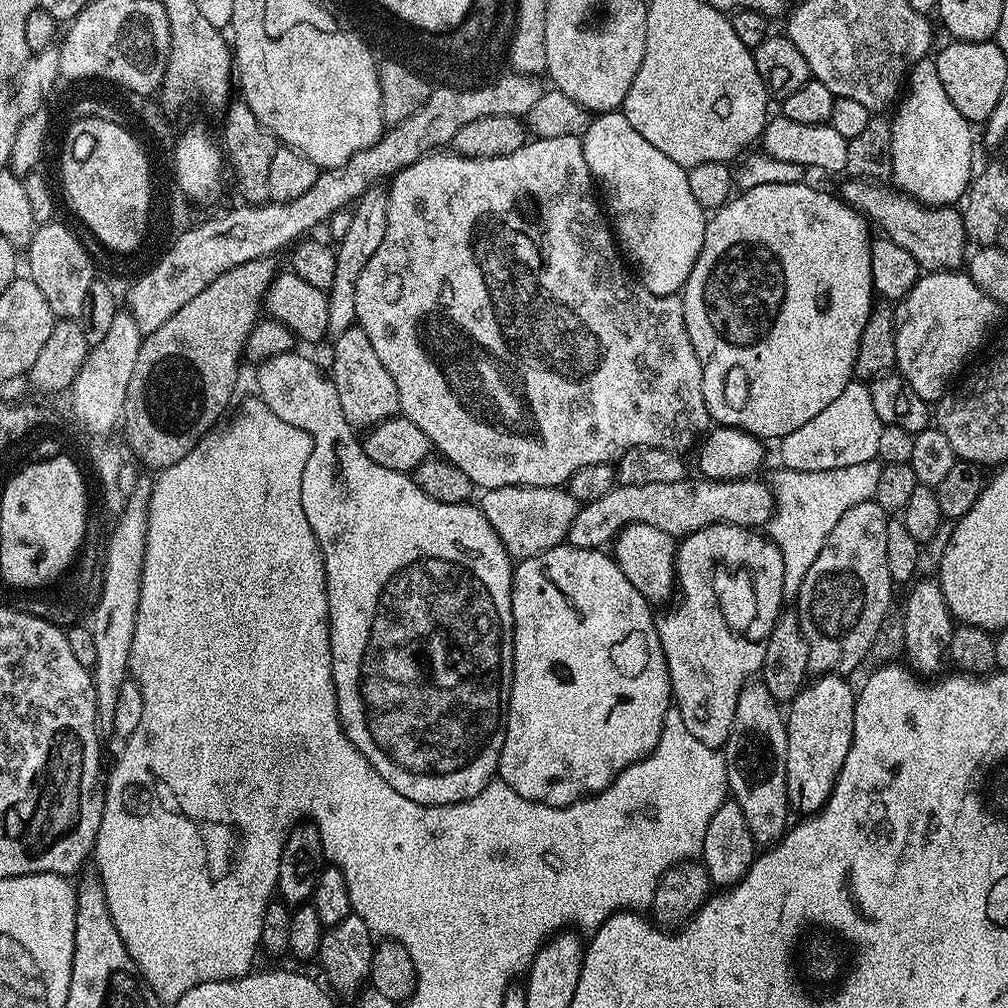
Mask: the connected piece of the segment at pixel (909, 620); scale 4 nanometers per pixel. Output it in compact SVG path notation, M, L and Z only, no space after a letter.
M920 578L911 588L904 602L904 652L908 655L906 664L921 677L936 678L945 671L944 664L949 663L948 651L954 617L950 606L946 606L946 594L942 594L939 579Z

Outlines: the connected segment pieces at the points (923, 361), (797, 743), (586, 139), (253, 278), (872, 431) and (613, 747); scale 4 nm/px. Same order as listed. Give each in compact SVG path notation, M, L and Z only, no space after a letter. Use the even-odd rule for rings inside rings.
M967 271L921 275L914 290L910 290L908 297L894 308L896 368L899 375L912 387L914 394L918 394L918 398L929 402L941 400L953 381L961 375L960 367L995 330L1000 311L1002 305L984 293Z
M835 674L816 676L787 705L786 786L789 805L804 812L800 814L815 814L823 808L834 790L842 762L850 754L856 692L848 682Z
M620 110L599 113L582 139L586 166L602 193L627 263L650 294L677 295L690 278L694 262L698 262L708 225L705 208L698 206L694 194L690 194L687 171L666 158L662 150L650 146Z
M263 256L261 260L246 262L242 266L234 266L234 270L226 270L226 274L218 274L218 278L214 278L214 282L210 282L210 286L206 286L206 290L202 290L202 294L190 298L190 302L186 302L186 306L182 306L182 310L178 310L178 314L166 318L166 322L162 322L162 326L158 326L158 330L147 333L141 339L138 358L134 361L134 370L130 374L130 386L126 386L122 429L124 428L124 436L128 439L128 448L134 454L132 456L144 468L146 466L156 468L155 470L163 470L174 466L179 460L186 458L186 454L190 454L193 448L217 427L216 419L227 410L228 403L232 400L232 391L236 388L236 375L240 372L240 364L242 365L242 353L246 338L257 327L258 321L256 319L259 318L260 312L262 316L264 296L268 292L268 287L272 284L272 281L278 275L278 267L276 268L274 261L275 259L272 256Z
M853 382L826 406L826 410L822 410L822 414L810 418L806 426L798 426L798 430L790 430L790 434L780 437L780 464L790 471L824 471L876 460L878 438L882 438L883 429L884 425L874 411L869 385Z
M565 542L534 558L519 561L512 574L512 689L500 755L499 779L504 780L506 786L514 790L514 794L522 794L522 798L530 802L555 808L566 808L577 800L609 788L619 772L646 759L654 750L654 746L658 746L664 719L674 704L670 676L671 672L666 666L666 658L662 654L658 638L653 605L630 584L607 551L600 548L573 548Z

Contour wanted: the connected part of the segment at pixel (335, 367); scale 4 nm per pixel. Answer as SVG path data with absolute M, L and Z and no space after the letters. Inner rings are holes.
M353 326L338 334L331 343L330 379L334 390L338 390L338 402L342 405L342 414L346 414L349 426L354 430L367 430L397 415L400 412L398 386L394 386L390 370L382 366L382 358L378 358L370 338L366 338L366 330Z

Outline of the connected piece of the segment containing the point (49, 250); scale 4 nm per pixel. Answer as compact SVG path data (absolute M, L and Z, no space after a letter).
M49 222L37 227L29 242L27 275L42 290L46 302L50 302L53 317L62 320L75 320L80 317L90 294L90 286L97 279L98 272L92 269L92 260L84 249L84 244L64 224Z

